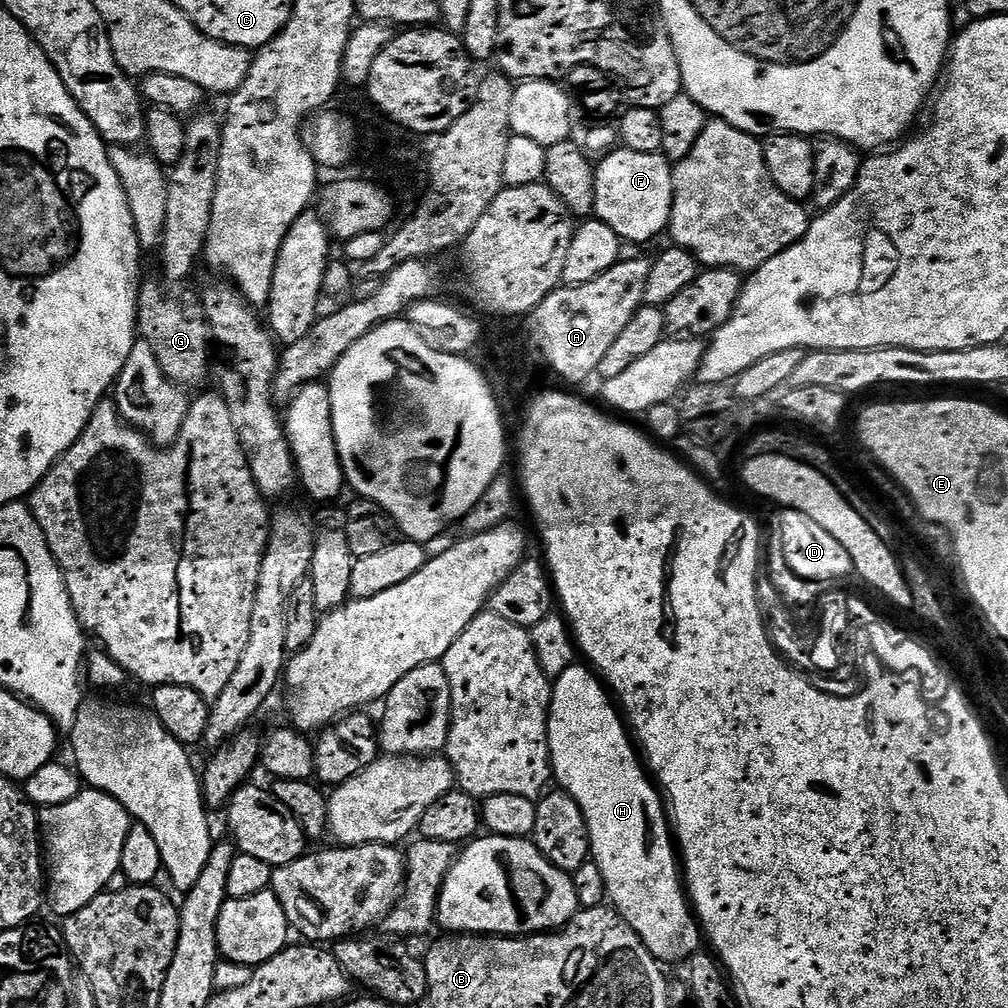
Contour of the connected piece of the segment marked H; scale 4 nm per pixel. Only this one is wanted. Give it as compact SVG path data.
M572 664L570 670L555 677L552 685L552 705L548 711L548 745L555 783L560 783L557 785L568 792L574 802L578 802L586 818L588 837L592 843L590 856L595 860L598 870L602 870L602 878L606 878L611 907L637 932L640 941L657 960L665 965L672 964L675 960L691 961L701 951L702 928L682 887L682 872L678 867L678 852L674 847L665 801L657 785L650 779L617 705L608 701L609 693L605 685L591 667L583 668L582 664Z

